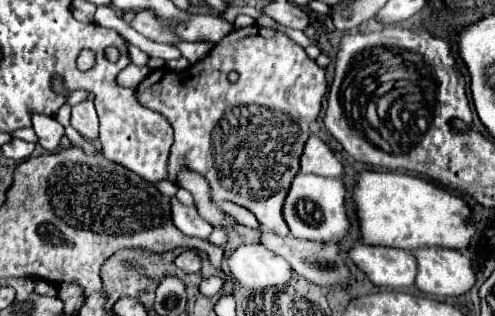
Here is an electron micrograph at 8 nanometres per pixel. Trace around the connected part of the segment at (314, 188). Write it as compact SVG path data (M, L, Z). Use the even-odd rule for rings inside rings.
M298 173L290 187L290 195L286 197L284 219L294 237L320 243L340 243L350 231L350 219L346 215L344 203L346 203L346 189L342 181Z

